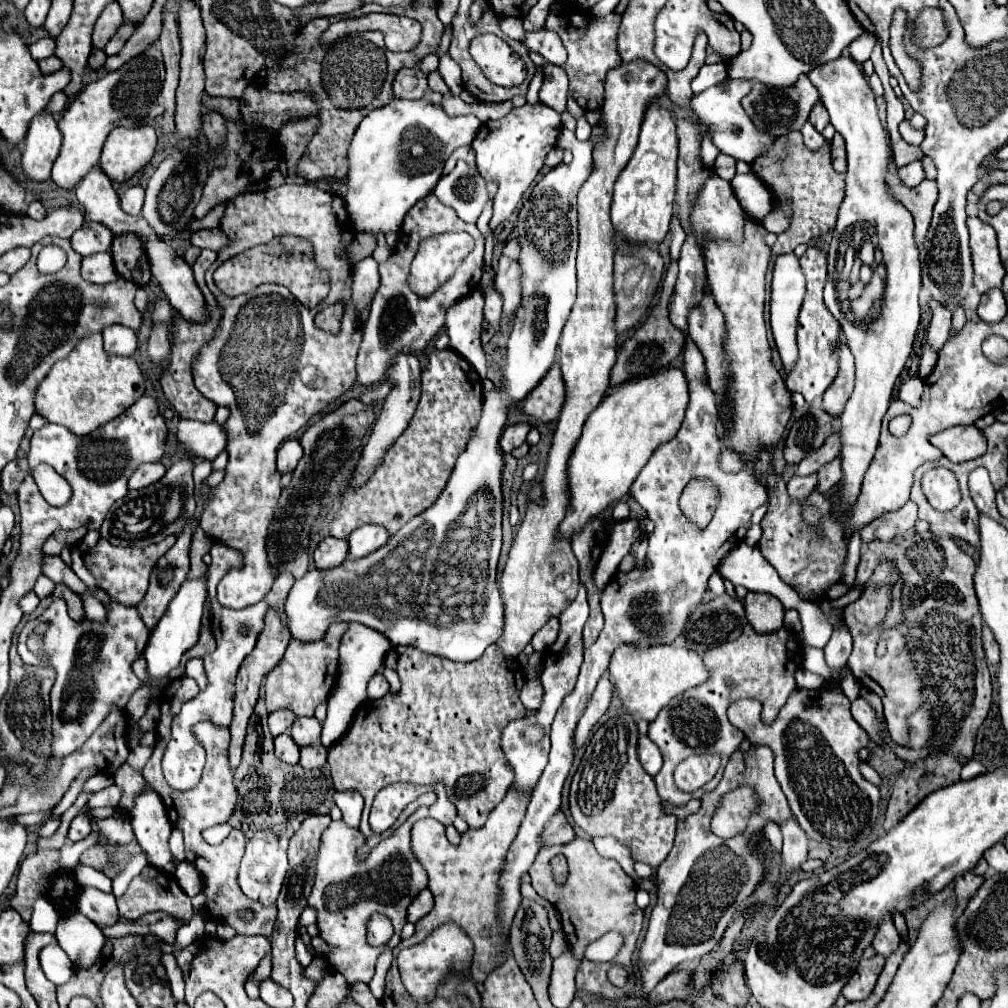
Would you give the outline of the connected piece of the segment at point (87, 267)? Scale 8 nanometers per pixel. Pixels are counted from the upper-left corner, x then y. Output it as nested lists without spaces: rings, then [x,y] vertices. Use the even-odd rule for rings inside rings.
[[[100,252],[100,254],[92,254],[86,256],[82,260],[82,270],[80,270],[82,278],[94,284],[108,284],[118,280],[118,274],[112,266],[112,256],[110,252]]]

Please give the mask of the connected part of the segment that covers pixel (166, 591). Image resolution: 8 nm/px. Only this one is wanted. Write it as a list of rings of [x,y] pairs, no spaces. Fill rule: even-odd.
[[[192,520],[188,526],[184,526],[184,530],[178,534],[176,544],[164,556],[160,556],[160,560],[156,562],[150,574],[148,592],[144,600],[136,606],[138,612],[142,614],[144,624],[150,630],[162,618],[166,606],[178,594],[182,582],[186,580],[186,574],[190,570],[188,552],[190,552],[192,534],[196,528],[198,528],[198,520]]]

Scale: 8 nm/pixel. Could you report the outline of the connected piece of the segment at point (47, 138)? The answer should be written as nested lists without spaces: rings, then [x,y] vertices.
[[[50,112],[34,116],[28,128],[28,136],[22,146],[22,172],[32,182],[46,182],[50,178],[52,164],[58,156],[62,134],[58,122]]]

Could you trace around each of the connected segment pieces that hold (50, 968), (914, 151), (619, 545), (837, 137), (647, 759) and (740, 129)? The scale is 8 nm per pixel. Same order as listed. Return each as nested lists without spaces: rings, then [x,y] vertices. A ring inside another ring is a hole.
[[[46,946],[46,950],[40,954],[40,966],[48,976],[48,980],[54,982],[56,986],[64,984],[74,970],[72,962],[68,960],[68,956],[62,952],[60,946]]]
[[[888,108],[890,114],[890,122],[888,122],[888,132],[890,132],[890,142],[892,142],[892,158],[896,162],[896,166],[906,166],[914,160],[920,160],[923,157],[920,146],[910,146],[908,142],[902,140],[900,132],[898,132],[898,122],[904,118],[902,114],[894,114],[894,112],[904,112],[904,108]],[[900,118],[900,120],[898,120]]]
[[[622,520],[622,522],[616,522],[614,528],[612,528],[612,534],[610,534],[610,542],[598,562],[598,568],[596,568],[596,578],[598,578],[598,586],[604,588],[610,578],[616,574],[618,570],[618,564],[620,560],[630,552],[630,546],[640,538],[640,528],[638,528],[638,520]]]
[[[834,134],[832,144],[830,144],[830,152],[832,152],[832,166],[838,173],[846,173],[846,147],[845,141],[840,134]]]
[[[640,736],[640,740],[638,740],[638,756],[640,756],[640,762],[642,762],[644,770],[650,776],[656,776],[658,770],[662,768],[662,754],[660,754],[658,746],[654,746],[654,742],[648,736]]]
[[[728,78],[726,88],[722,88],[722,84],[716,84],[692,98],[694,116],[698,122],[706,126],[706,130],[712,132],[712,140],[718,146],[718,150],[724,154],[730,154],[736,160],[744,160],[746,164],[752,164],[756,158],[760,158],[760,154],[766,154],[768,146],[772,146],[774,142],[772,134],[764,134],[762,130],[756,130],[754,122],[748,118],[748,114],[740,106],[740,98],[744,98],[752,90],[752,84],[754,84],[752,80]]]

